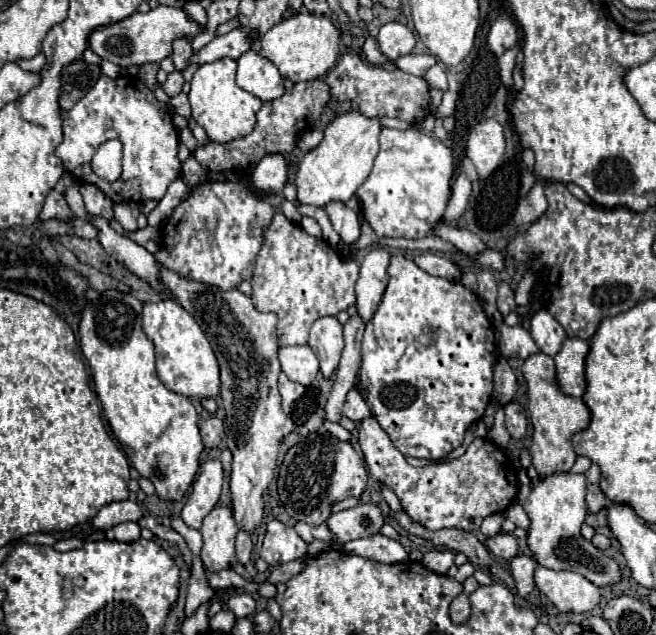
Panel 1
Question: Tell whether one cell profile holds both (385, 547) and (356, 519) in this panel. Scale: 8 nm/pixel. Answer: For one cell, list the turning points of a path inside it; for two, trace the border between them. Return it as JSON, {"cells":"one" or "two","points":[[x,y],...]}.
{"cells":"two","points":[[341,547],[346,542],[350,542],[350,540],[357,540],[358,538],[365,538],[366,536],[380,533]]}

